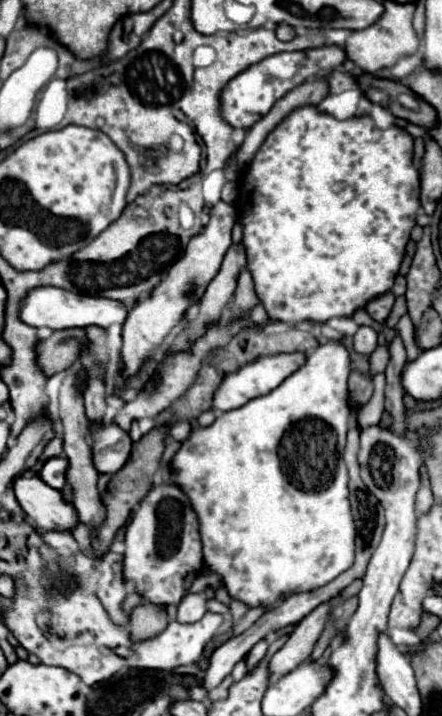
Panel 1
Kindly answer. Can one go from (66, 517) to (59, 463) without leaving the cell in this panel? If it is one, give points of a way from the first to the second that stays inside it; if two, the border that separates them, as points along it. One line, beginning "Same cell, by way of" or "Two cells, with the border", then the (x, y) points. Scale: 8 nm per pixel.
Two cells, with the border (38, 474), (39, 478), (41, 478), (41, 480), (45, 482), (45, 484), (48, 484), (49, 486), (51, 486), (51, 488), (61, 491)

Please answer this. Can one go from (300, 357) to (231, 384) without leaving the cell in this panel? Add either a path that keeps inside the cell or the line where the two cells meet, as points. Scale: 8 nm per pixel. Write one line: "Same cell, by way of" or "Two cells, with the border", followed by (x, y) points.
Same cell, by way of (244, 381)

